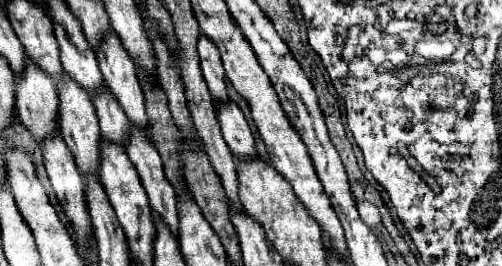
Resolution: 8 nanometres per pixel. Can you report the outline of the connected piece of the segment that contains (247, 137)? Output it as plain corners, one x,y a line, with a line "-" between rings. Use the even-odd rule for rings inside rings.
217,102
217,120
223,132
223,138
231,152
239,156
239,160
255,158
255,140
251,128
235,102

